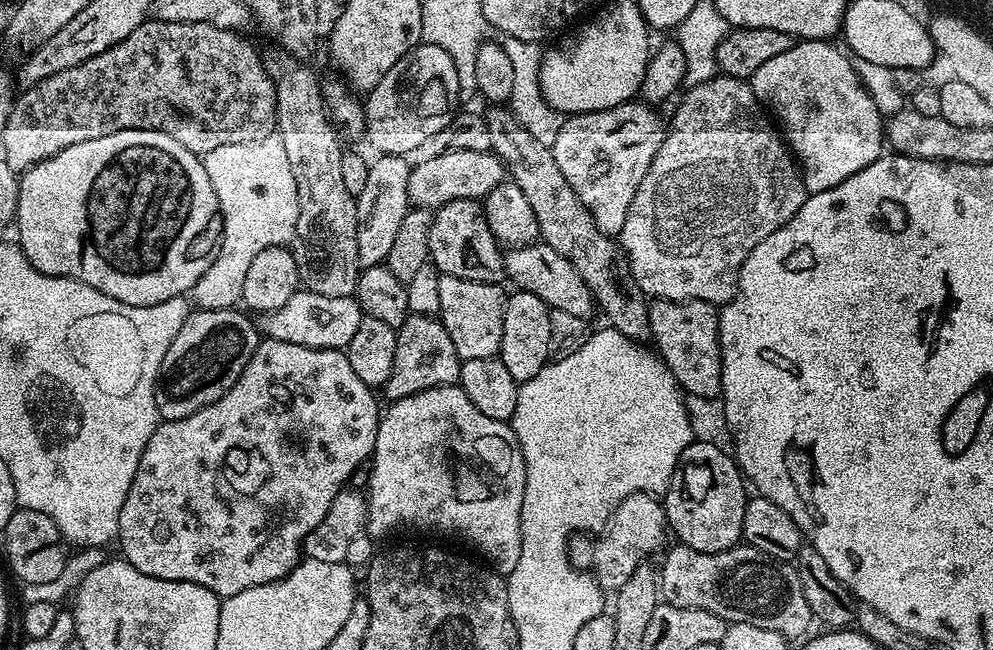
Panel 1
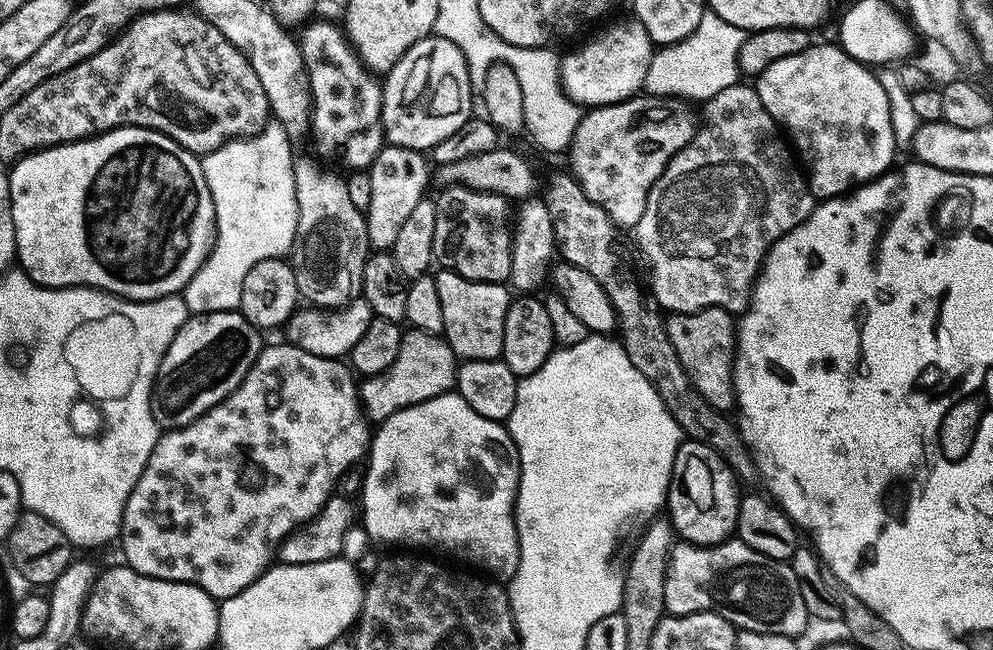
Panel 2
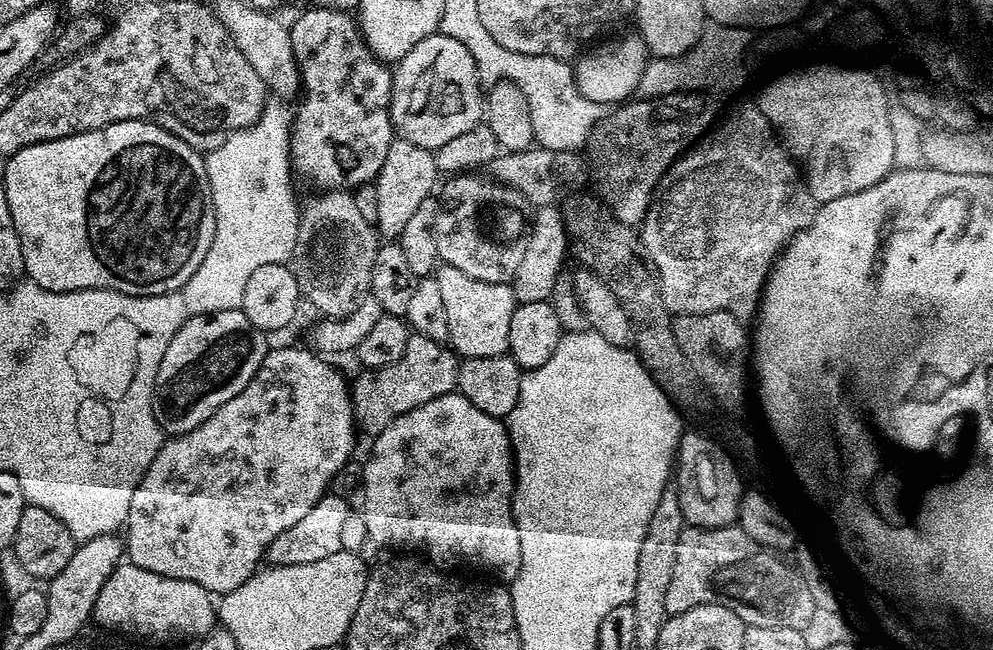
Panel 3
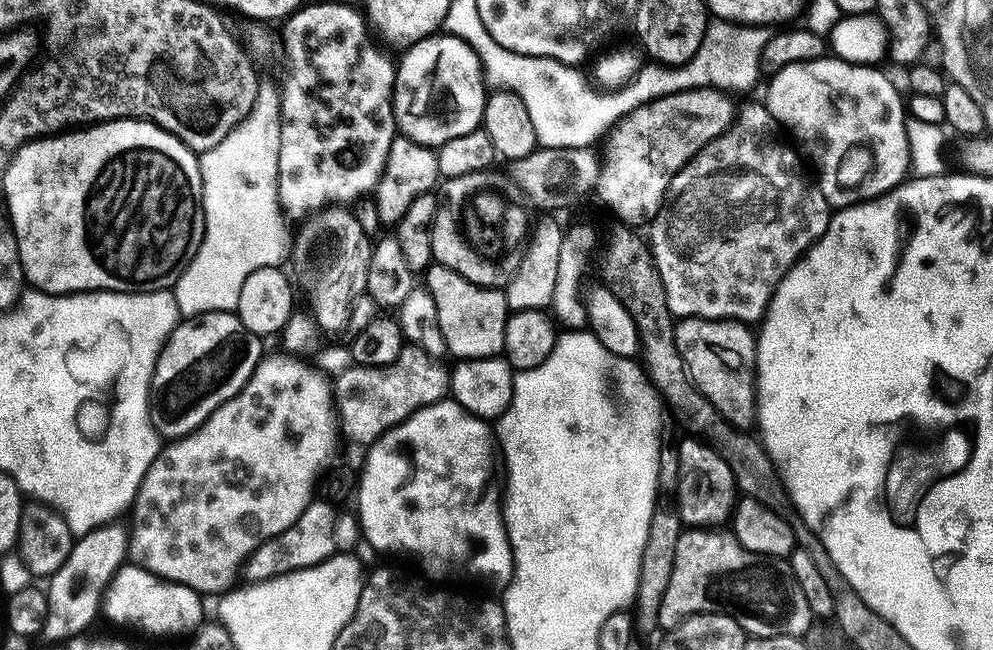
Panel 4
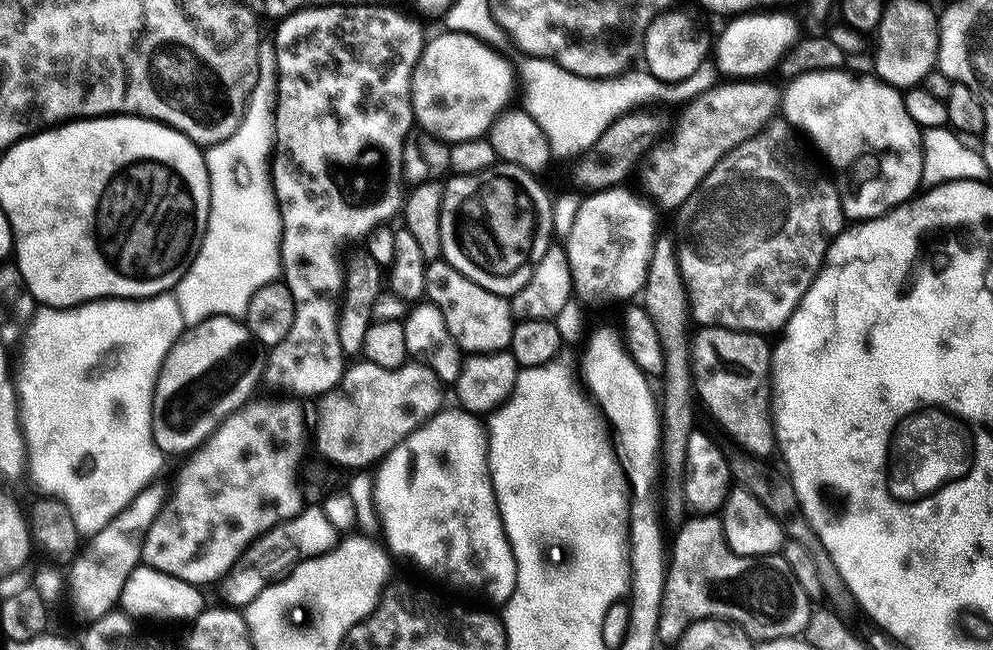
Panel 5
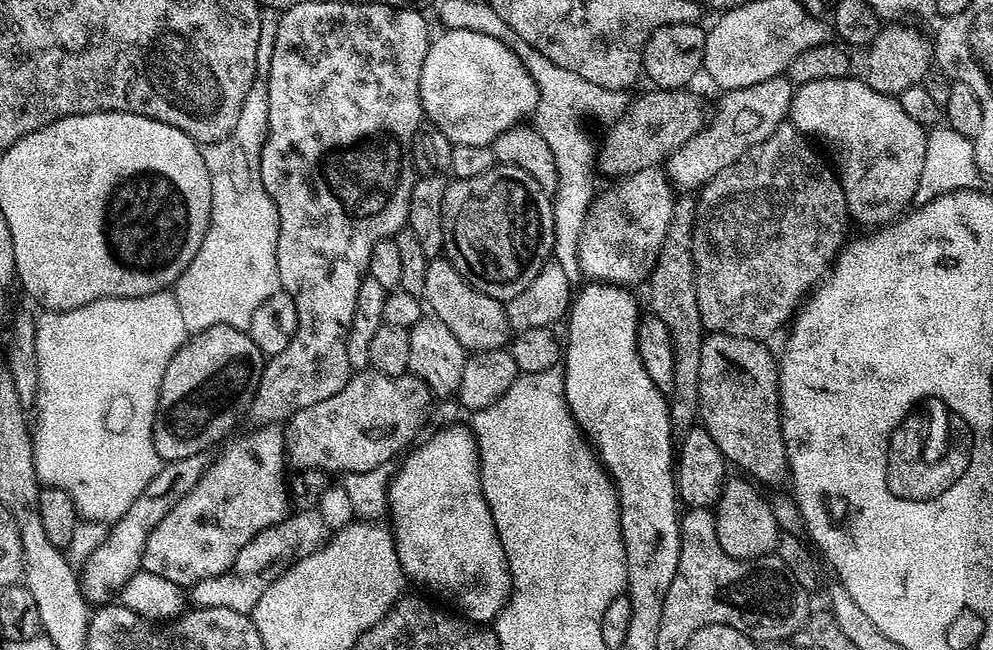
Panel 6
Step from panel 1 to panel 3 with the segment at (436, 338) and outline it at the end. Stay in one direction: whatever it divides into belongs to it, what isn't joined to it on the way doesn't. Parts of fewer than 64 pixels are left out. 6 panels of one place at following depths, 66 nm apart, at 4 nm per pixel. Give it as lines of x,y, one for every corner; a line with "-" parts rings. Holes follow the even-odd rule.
409,335
406,350
402,350
402,358
398,362
375,369
371,374
360,374
364,376
351,381
352,414
357,425
371,434
383,432
386,425
402,414
426,402
434,402
434,398
457,391
457,371
458,356
455,351
425,336

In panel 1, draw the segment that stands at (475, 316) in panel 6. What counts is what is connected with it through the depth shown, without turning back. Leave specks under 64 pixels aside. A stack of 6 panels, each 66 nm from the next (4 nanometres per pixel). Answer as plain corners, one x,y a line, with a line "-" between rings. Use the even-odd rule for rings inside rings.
441,275
438,282
438,318
446,326
446,334
450,334
450,342
454,342
454,350
460,355
461,361
470,358
499,357
502,342
502,318
504,317
505,289
499,284
483,284
470,282
466,278
454,278

